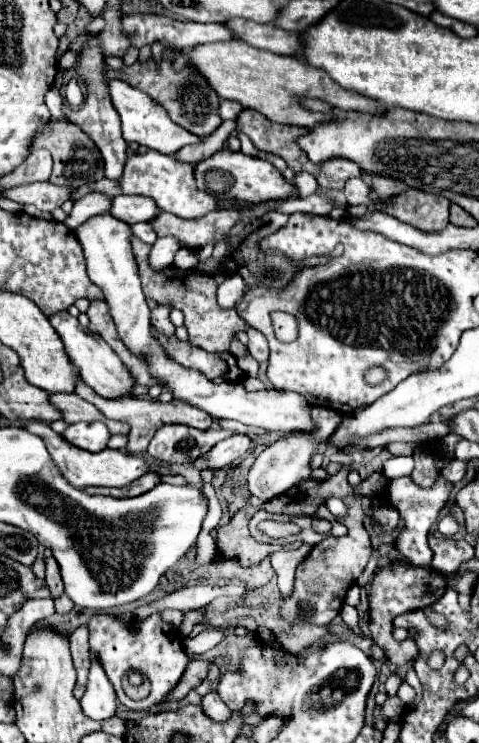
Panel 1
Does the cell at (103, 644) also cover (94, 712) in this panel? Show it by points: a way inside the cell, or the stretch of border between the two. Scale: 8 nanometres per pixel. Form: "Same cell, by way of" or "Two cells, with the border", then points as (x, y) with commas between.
Two cells, with the border (90, 650), (95, 650), (96, 654), (98, 654), (101, 665), (114, 687), (118, 701)

